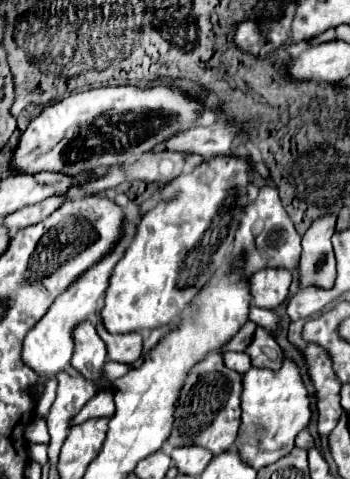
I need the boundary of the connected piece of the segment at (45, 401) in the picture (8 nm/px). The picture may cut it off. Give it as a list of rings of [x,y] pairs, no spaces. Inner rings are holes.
[[[55,378],[47,380],[45,390],[43,390],[43,396],[41,396],[39,406],[37,406],[37,414],[39,414],[39,416],[45,418],[45,416],[49,414],[49,408],[51,408],[51,404],[53,404],[53,400],[55,400],[55,390],[57,390],[57,380],[55,380]]]

